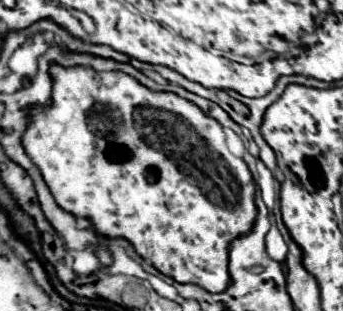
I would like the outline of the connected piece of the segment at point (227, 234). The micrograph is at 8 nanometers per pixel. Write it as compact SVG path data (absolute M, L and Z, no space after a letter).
M51 64L49 66L49 76L53 82L51 88L51 104L49 106L33 106L29 112L29 124L23 132L21 144L27 152L27 156L33 160L35 166L39 166L45 184L49 186L55 202L69 214L73 214L75 218L85 218L91 224L91 230L95 230L99 236L107 236L107 238L125 238L133 244L135 252L151 262L161 274L173 278L179 284L197 284L209 292L225 292L231 284L231 276L229 276L229 244L251 232L255 218L257 218L257 204L255 204L255 180L247 168L247 164L243 162L243 158L237 158L229 152L227 144L225 144L225 132L223 126L207 116L199 106L195 106L193 102L173 94L173 92L153 92L151 88L139 84L135 78L131 78L125 72L115 72L117 74L117 82L115 86L105 86L99 78L99 74L89 68L89 66L59 66L59 64Z

